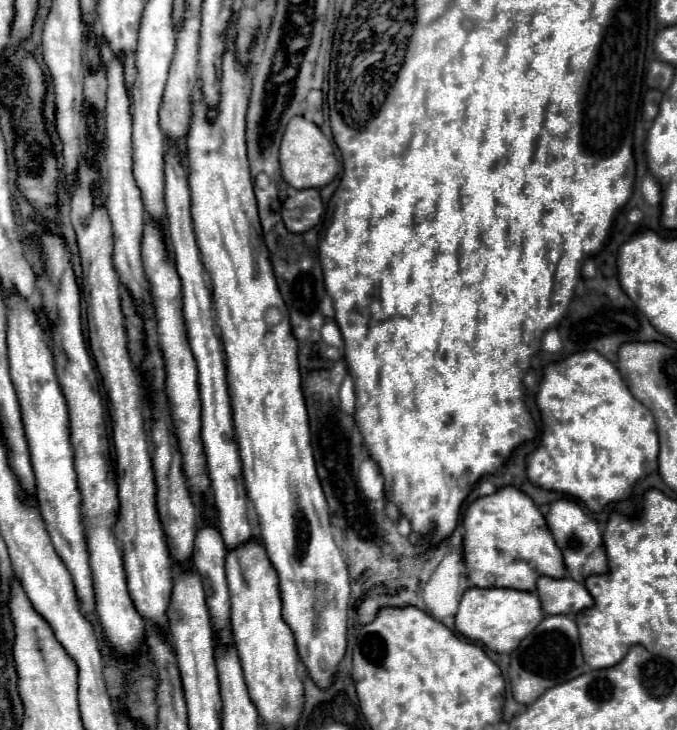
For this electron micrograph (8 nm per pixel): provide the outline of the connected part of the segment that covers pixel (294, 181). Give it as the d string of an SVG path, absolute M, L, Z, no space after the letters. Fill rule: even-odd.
M293 117L289 121L281 141L279 163L281 163L283 179L287 181L287 185L295 189L309 189L309 187L321 189L327 183L331 183L339 171L339 163L337 157L333 155L331 141L321 133L321 129L313 121L307 121L305 117Z

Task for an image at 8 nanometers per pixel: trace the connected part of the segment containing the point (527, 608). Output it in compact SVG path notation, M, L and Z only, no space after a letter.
M471 587L463 593L459 611L455 615L455 627L461 635L481 641L497 653L511 653L543 619L539 597L533 591L517 589L477 589Z

